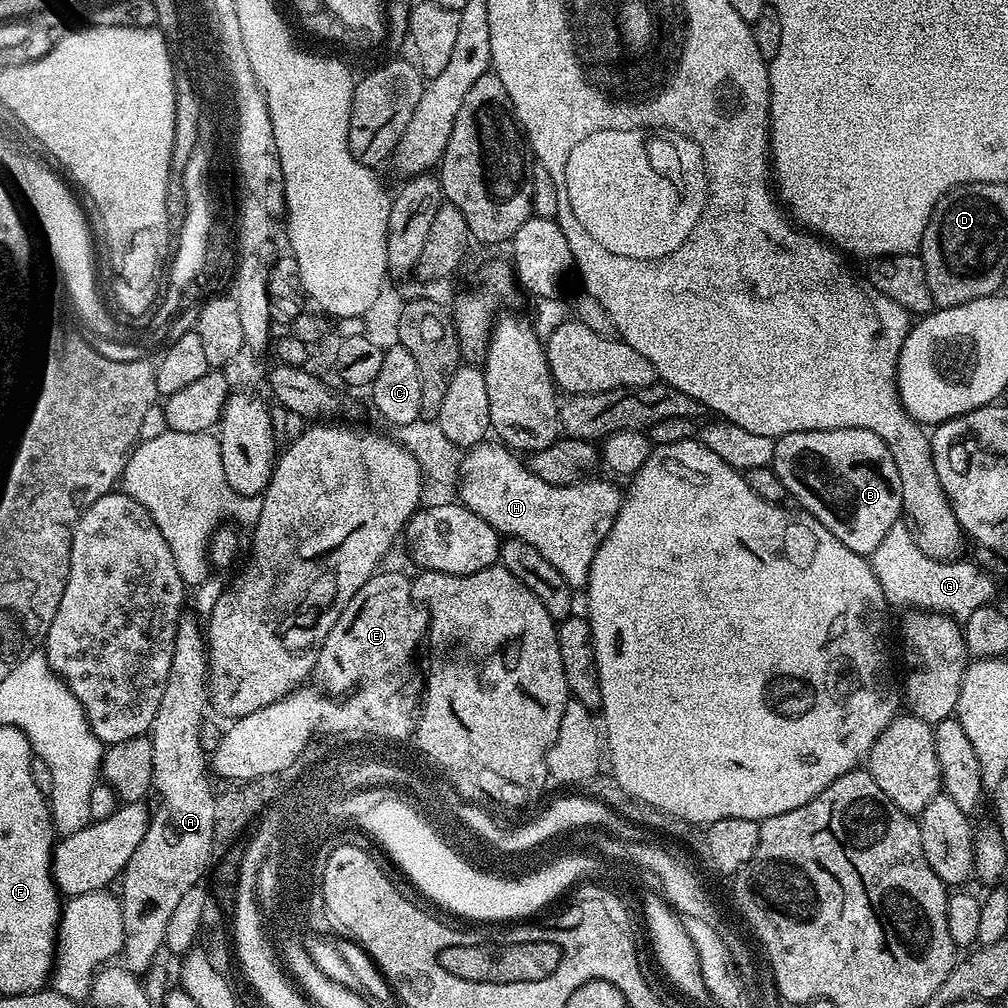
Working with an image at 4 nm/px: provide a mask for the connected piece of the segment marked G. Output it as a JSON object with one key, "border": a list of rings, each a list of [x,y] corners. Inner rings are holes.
{"border":[[[904,522],[886,530],[886,538],[878,542],[878,550],[874,550],[870,557],[872,569],[889,605],[901,604],[907,610],[940,612],[957,622],[962,622],[974,614],[974,610],[989,603],[996,592],[997,581],[985,569],[975,562],[965,562],[962,558],[939,560],[930,558],[930,554],[922,554],[918,542],[914,542],[912,529]]]}

